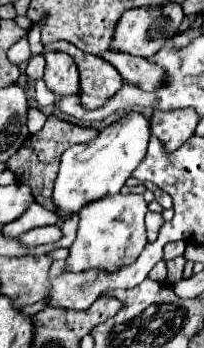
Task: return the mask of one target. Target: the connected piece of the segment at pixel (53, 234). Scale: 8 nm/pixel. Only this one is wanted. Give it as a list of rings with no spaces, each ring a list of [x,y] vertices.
[[[41,226],[23,232],[17,240],[21,246],[41,246],[47,242],[57,242],[61,238],[61,228],[59,226]]]

